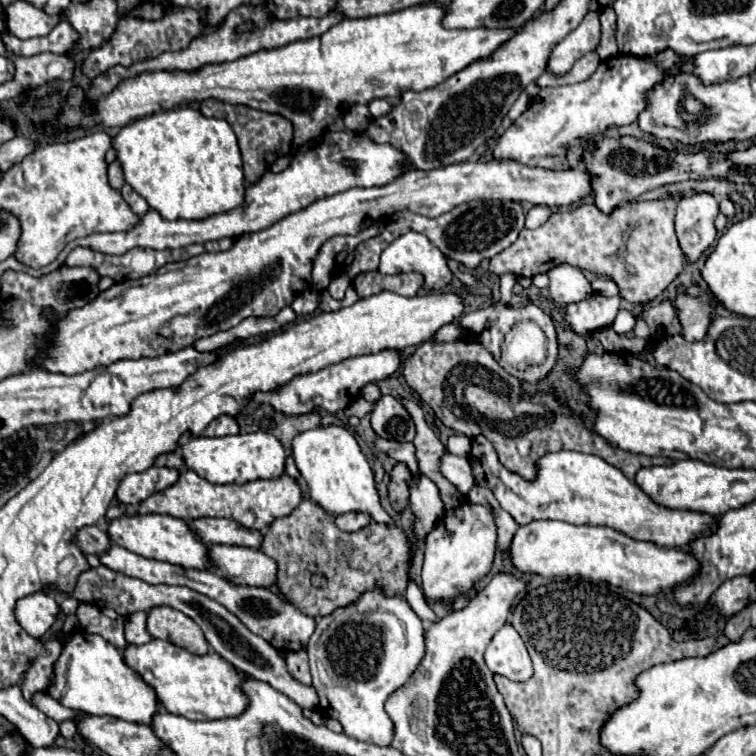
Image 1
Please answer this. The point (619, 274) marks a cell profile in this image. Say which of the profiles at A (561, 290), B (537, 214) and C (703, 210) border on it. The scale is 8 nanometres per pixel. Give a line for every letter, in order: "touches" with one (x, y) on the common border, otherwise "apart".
A: touches (567, 264)
B: touches (543, 223)
C: touches (676, 234)

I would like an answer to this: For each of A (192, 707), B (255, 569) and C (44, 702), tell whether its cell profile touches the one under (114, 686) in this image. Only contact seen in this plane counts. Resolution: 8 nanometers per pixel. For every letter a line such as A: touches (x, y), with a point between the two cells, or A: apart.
A: touches (142, 678)
B: apart
C: touches (65, 706)

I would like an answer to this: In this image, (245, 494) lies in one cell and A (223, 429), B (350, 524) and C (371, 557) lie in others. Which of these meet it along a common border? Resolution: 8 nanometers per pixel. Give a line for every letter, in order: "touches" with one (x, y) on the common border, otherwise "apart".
A: apart
B: apart
C: touches (284, 516)

